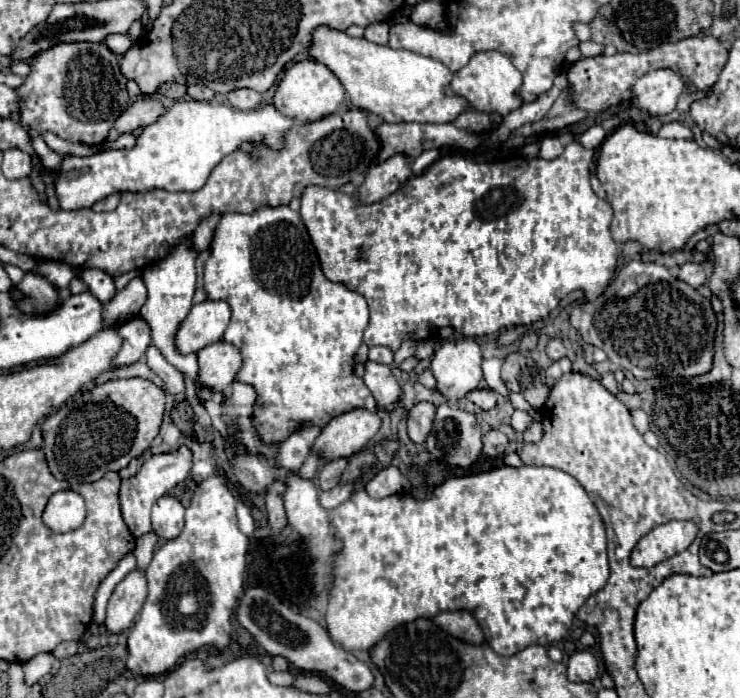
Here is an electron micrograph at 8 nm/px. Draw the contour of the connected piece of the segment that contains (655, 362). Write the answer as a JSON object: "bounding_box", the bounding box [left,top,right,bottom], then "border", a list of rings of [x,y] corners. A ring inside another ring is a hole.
{"bounding_box":[569,260,717,380],"border":[[[631,260],[619,270],[611,286],[595,302],[583,302],[573,306],[569,322],[577,328],[585,344],[601,348],[613,364],[621,366],[623,370],[629,370],[637,380],[649,380],[657,376],[695,378],[707,374],[713,366],[717,316],[711,308],[711,300],[683,280],[675,278],[669,268],[661,264],[645,264]]]}

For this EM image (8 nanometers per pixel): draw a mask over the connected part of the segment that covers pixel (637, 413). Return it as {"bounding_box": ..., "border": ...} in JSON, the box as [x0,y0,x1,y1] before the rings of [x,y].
{"bounding_box":[631,410,649,434],"border":[[[631,410],[631,416],[633,416],[633,424],[635,428],[645,434],[649,430],[649,416],[643,412],[643,410]]]}

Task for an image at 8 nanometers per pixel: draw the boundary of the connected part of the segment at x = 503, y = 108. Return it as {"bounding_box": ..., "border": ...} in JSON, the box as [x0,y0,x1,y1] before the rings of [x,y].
{"bounding_box":[449,50,523,116],"border":[[[489,50],[489,52],[477,52],[475,56],[471,56],[467,66],[453,72],[453,80],[449,86],[451,86],[453,94],[467,100],[467,104],[473,112],[489,112],[489,114],[495,112],[499,116],[507,116],[511,110],[515,110],[523,104],[521,96],[517,94],[521,84],[523,84],[523,76],[513,66],[513,62],[505,54],[501,54],[497,50]]]}

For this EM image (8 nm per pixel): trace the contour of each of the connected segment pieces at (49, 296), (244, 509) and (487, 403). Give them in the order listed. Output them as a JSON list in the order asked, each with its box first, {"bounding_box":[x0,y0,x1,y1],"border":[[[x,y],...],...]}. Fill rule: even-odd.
[{"bounding_box":[17,272,61,314],"border":[[[27,272],[27,276],[21,284],[17,284],[17,288],[25,292],[25,300],[21,300],[21,304],[17,306],[27,314],[45,314],[61,302],[59,290],[33,272]]]},{"bounding_box":[237,498,255,536],"border":[[[241,498],[237,500],[237,524],[239,524],[239,530],[247,536],[251,536],[255,532],[255,520],[251,516],[251,508]]]},{"bounding_box":[467,388,499,410],"border":[[[485,388],[485,390],[473,390],[473,392],[467,394],[467,398],[469,398],[473,404],[477,404],[481,410],[491,410],[491,408],[495,408],[497,396],[499,396],[499,394],[497,394],[495,390],[489,390],[489,388]]]}]

